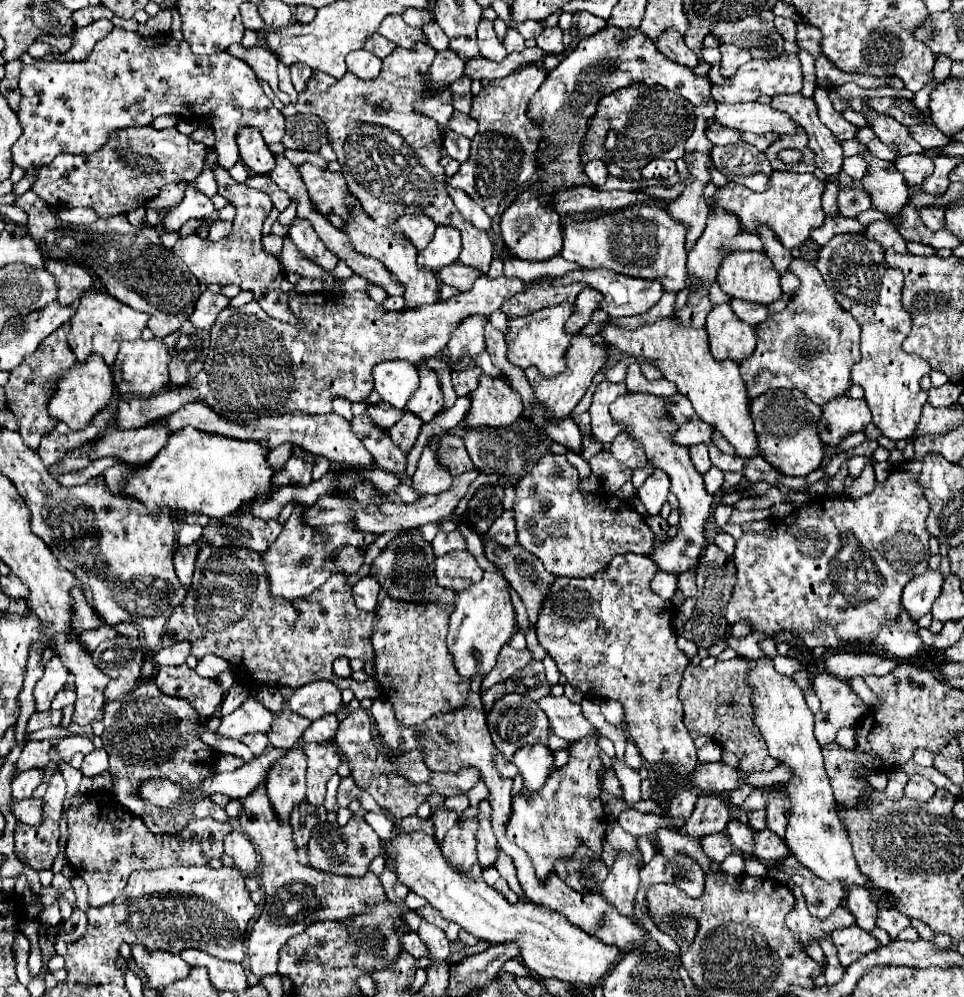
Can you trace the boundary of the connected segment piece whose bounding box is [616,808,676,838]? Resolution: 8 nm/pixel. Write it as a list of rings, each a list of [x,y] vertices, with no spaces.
[[[633,808],[621,812],[616,820],[624,830],[630,832],[636,838],[654,835],[660,827],[676,832],[676,827],[668,819],[654,814],[644,814]]]

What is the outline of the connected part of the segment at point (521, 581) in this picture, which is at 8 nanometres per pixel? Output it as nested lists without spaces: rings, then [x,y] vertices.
[[[518,544],[512,546],[512,548],[488,548],[486,552],[486,558],[490,562],[494,562],[502,572],[504,572],[504,578],[508,580],[508,584],[518,592],[518,596],[522,598],[526,610],[528,610],[528,620],[530,620],[530,630],[526,632],[526,642],[528,642],[528,648],[532,648],[536,660],[542,662],[544,658],[544,648],[540,646],[538,638],[536,638],[536,620],[538,620],[538,614],[542,610],[542,604],[546,600],[546,594],[552,586],[552,582],[556,580],[556,576],[552,576],[550,572],[546,572],[546,568],[542,566],[540,560],[536,560],[536,556],[532,556],[530,552],[524,552],[524,548],[520,548]]]

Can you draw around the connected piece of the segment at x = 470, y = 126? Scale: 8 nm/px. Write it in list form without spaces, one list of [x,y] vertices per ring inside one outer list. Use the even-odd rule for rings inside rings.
[[[454,112],[452,120],[448,122],[448,128],[462,134],[462,136],[466,136],[466,138],[474,138],[474,134],[478,132],[478,122],[470,114]]]

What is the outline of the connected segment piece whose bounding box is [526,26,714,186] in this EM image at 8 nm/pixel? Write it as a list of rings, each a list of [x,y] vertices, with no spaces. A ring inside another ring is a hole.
[[[606,26],[604,30],[598,30],[596,34],[582,38],[580,44],[546,76],[544,84],[538,88],[538,92],[530,98],[528,102],[528,118],[540,126],[540,144],[536,150],[536,162],[538,162],[538,182],[544,182],[546,176],[564,176],[566,182],[574,182],[574,186],[592,186],[588,176],[584,176],[582,172],[582,162],[580,162],[580,146],[582,146],[582,138],[588,130],[588,120],[594,116],[598,100],[610,92],[616,92],[620,88],[632,86],[632,84],[646,84],[646,86],[662,86],[666,90],[678,92],[680,96],[684,96],[686,100],[690,100],[694,106],[700,104],[712,104],[714,98],[710,94],[710,78],[708,76],[696,76],[690,68],[684,68],[672,60],[668,60],[664,54],[660,54],[656,50],[656,46],[648,40],[648,36],[644,36],[640,30],[628,28],[614,28],[614,26]]]

